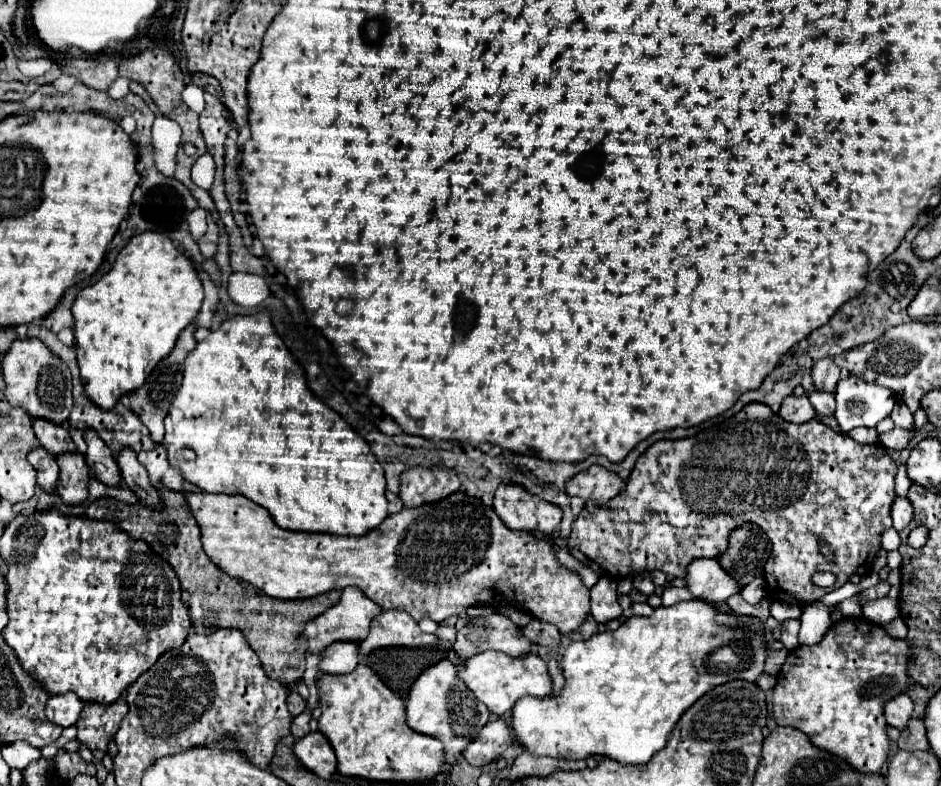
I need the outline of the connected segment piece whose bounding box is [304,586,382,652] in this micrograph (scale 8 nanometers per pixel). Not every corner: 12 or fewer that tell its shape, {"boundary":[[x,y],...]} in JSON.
{"boundary":[[358,588],[314,618],[310,652],[334,642],[362,642],[382,608]]}

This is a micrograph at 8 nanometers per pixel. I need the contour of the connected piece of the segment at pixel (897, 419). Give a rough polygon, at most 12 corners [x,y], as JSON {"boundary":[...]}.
{"boundary":[[898,402],[890,414],[896,426],[912,428],[912,412]]}

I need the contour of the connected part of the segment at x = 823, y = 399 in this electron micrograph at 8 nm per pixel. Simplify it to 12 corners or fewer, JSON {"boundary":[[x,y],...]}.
{"boundary":[[812,392],[816,414],[834,414],[834,394]]}

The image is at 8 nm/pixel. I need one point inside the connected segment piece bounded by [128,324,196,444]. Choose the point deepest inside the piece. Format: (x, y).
(150, 403)

